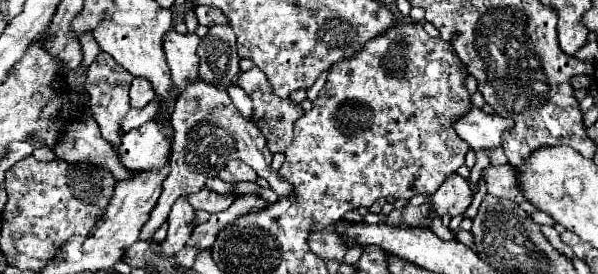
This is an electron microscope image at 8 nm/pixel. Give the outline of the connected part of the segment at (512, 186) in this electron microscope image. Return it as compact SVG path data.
M510 164L504 166L488 166L482 172L482 178L486 182L488 194L502 198L502 200L512 200L516 204L522 204L526 198L522 196L522 190L518 188L518 178L516 172Z

